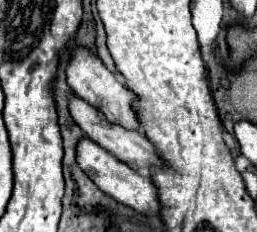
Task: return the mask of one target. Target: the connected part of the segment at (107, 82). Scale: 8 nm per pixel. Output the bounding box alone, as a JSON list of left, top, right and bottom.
[67,50,143,132]

